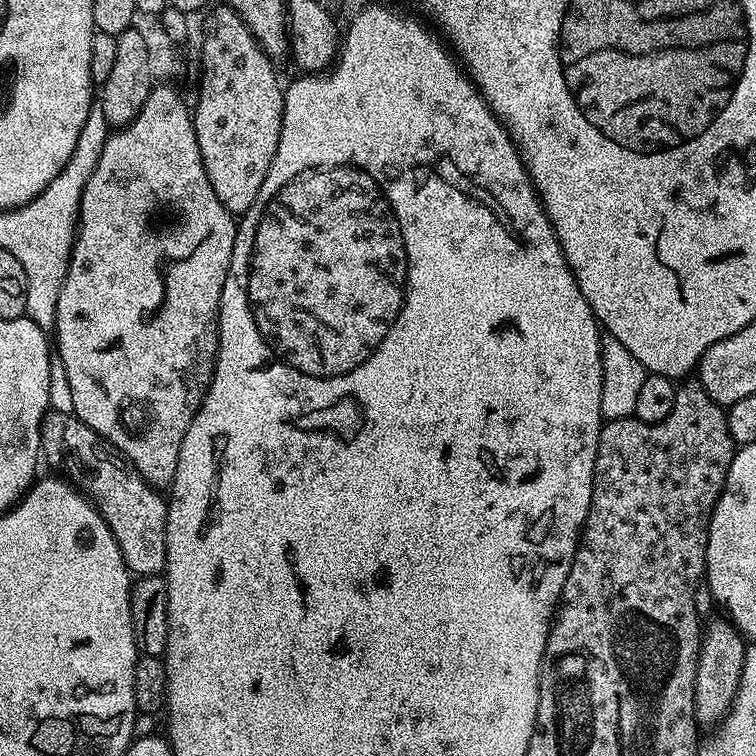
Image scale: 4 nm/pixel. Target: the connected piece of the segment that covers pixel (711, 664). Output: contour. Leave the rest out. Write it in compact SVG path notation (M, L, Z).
M721 618L703 625L700 642L700 657L696 663L696 677L694 678L694 706L696 718L701 725L719 725L732 708L734 698L738 694L738 686L742 678L744 665L745 637L732 625L731 620Z

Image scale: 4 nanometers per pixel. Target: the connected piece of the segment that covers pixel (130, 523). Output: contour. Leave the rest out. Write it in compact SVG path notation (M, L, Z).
M66 412L44 413L44 422L40 426L40 451L43 459L48 460L52 468L65 468L67 475L82 489L85 496L96 505L102 514L106 526L114 534L118 546L122 550L122 558L126 562L129 573L133 577L158 576L168 567L166 562L166 518L168 502L157 489L147 484L138 474L133 464L128 463L111 444L105 442L94 428L86 426L75 415Z

